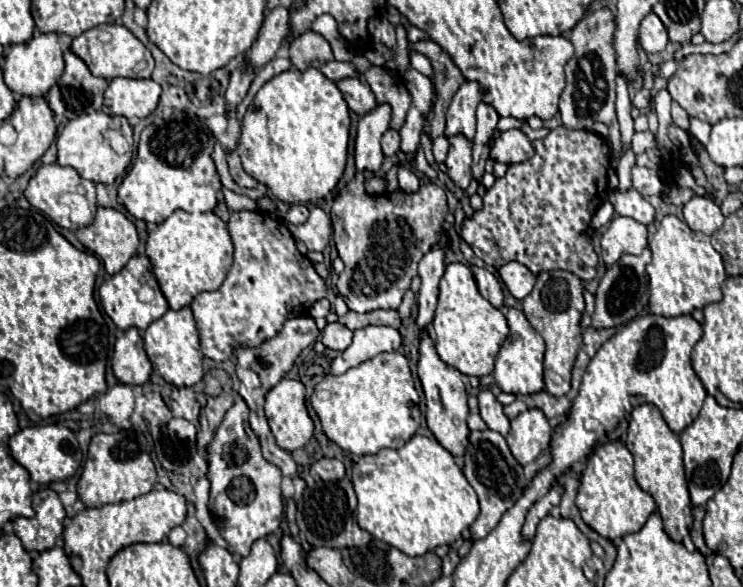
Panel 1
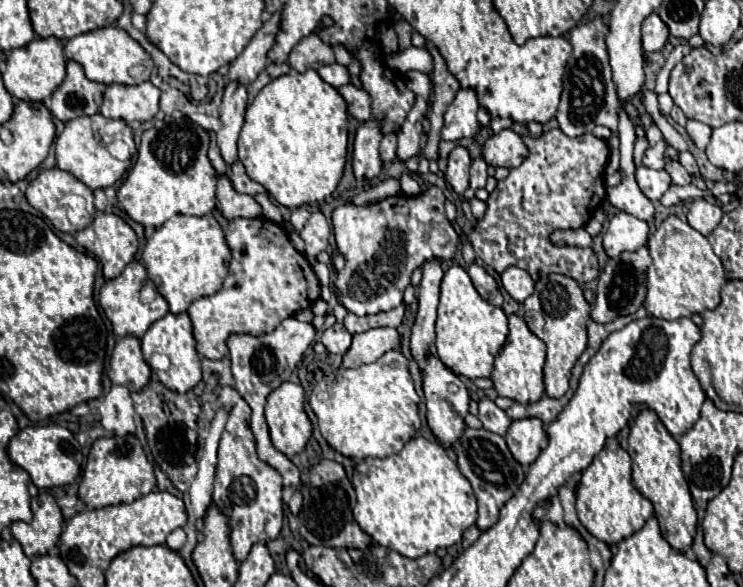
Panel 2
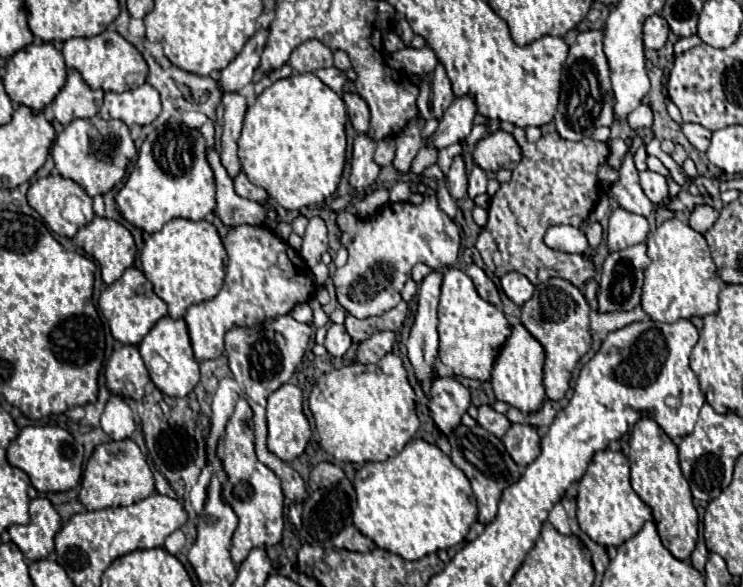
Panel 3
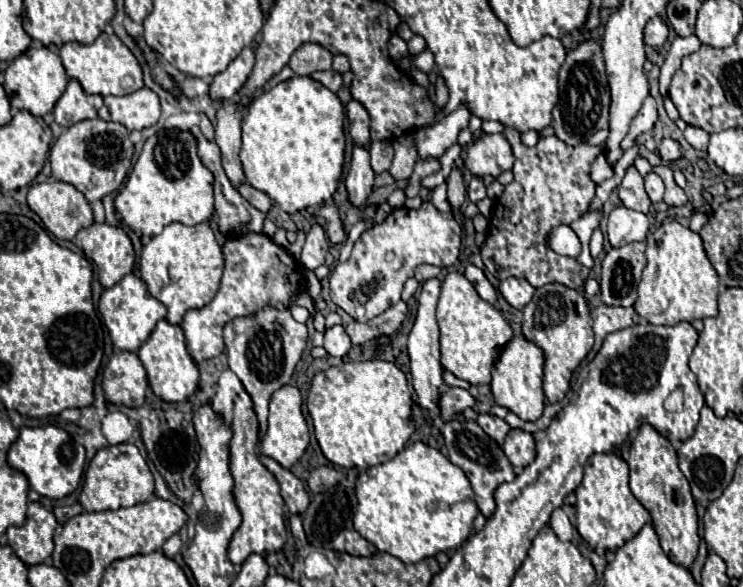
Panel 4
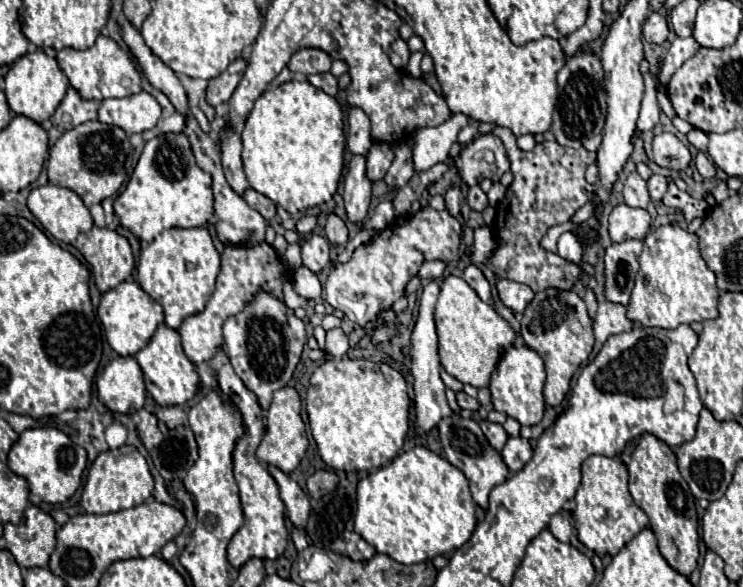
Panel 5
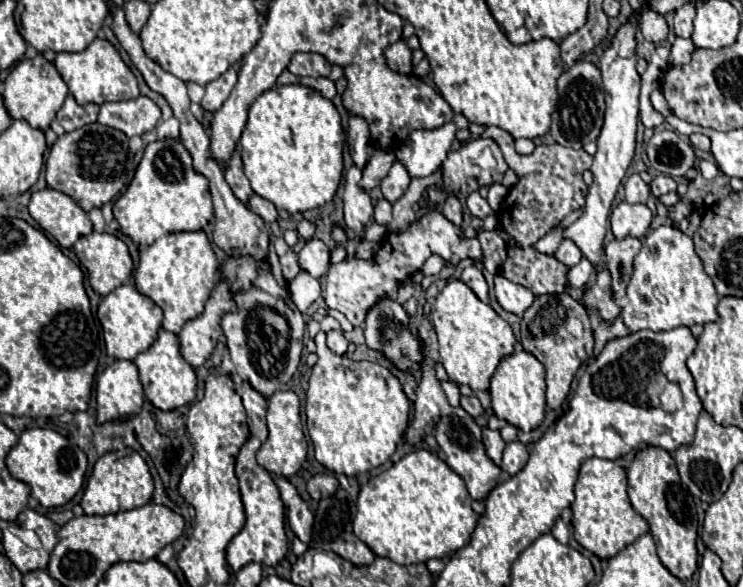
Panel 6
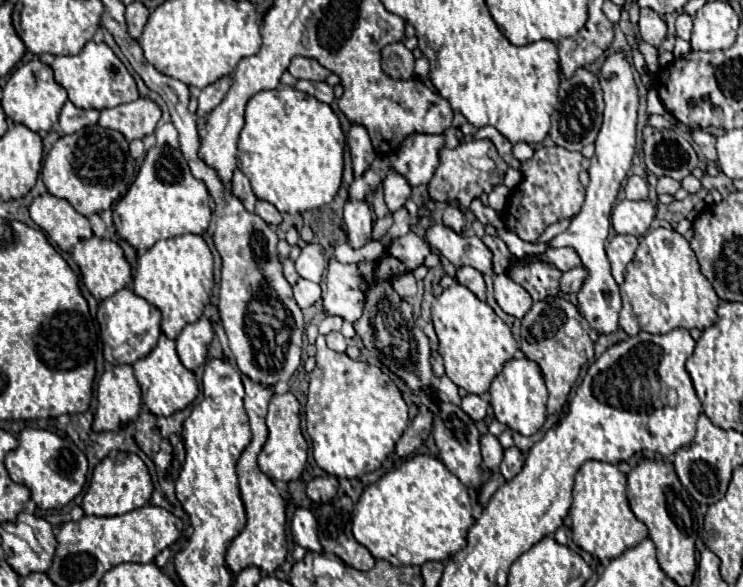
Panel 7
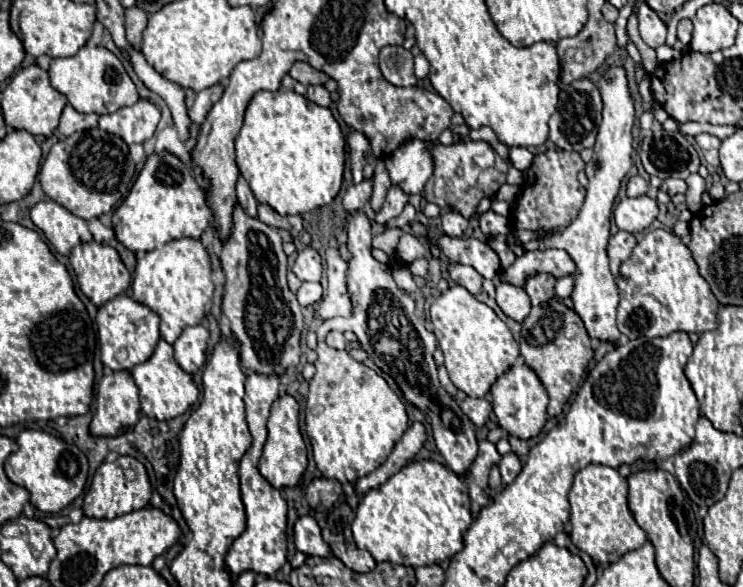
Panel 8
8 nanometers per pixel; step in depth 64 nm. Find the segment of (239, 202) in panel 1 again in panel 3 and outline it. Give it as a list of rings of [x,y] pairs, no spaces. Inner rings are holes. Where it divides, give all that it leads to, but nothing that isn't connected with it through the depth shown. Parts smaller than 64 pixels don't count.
[[[206,148],[206,160],[210,168],[214,170],[216,178],[216,214],[222,220],[222,224],[230,226],[230,216],[234,220],[234,226],[250,224],[250,226],[262,226],[266,218],[266,208],[258,202],[252,202],[248,198],[242,198],[236,194],[232,178],[226,174],[226,168],[220,162],[220,154],[216,148]]]

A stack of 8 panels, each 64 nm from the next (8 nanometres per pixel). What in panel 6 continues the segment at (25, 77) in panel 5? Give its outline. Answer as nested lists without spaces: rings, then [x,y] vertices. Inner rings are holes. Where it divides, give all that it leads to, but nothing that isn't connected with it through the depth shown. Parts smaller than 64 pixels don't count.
[[[38,54],[34,58],[22,58],[12,68],[12,72],[8,74],[8,78],[4,82],[2,96],[4,96],[6,112],[14,120],[26,120],[32,128],[38,128],[44,132],[44,130],[48,130],[50,122],[56,118],[56,112],[60,110],[60,106],[64,104],[64,100],[68,96],[68,86],[60,78],[60,74],[56,72],[54,64],[44,60],[42,54]]]

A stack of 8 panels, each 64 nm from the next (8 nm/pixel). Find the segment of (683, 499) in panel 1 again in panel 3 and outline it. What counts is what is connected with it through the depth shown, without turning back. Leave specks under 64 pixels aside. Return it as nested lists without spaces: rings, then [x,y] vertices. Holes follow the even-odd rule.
[[[644,418],[638,420],[632,428],[628,460],[632,488],[640,496],[640,500],[652,508],[654,524],[658,528],[662,544],[672,552],[674,558],[688,560],[698,540],[698,512],[692,502],[690,486],[682,476],[678,464],[676,444],[664,434],[664,430],[652,418]]]

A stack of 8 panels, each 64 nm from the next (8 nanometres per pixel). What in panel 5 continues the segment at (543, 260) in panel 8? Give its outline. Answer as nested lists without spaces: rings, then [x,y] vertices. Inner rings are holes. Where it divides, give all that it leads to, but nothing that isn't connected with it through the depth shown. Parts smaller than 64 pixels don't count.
[[[564,232],[558,240],[558,246],[560,246],[560,258],[564,258],[568,262],[574,262],[574,264],[580,264],[582,246],[576,240],[576,236],[572,236],[572,232]]]

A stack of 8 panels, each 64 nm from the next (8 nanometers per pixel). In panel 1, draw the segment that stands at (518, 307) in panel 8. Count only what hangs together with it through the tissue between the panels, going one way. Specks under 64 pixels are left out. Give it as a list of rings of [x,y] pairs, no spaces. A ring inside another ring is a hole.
[[[508,262],[498,270],[498,274],[516,300],[524,300],[532,292],[536,282],[536,276],[518,262]]]

